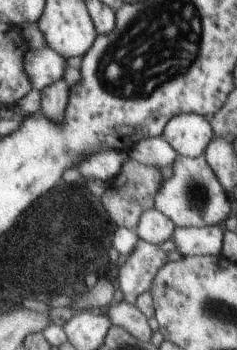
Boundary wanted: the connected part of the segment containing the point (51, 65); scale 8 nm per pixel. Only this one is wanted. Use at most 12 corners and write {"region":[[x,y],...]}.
{"region":[[48,46],[26,50],[24,70],[40,91],[62,80],[78,62]]}

